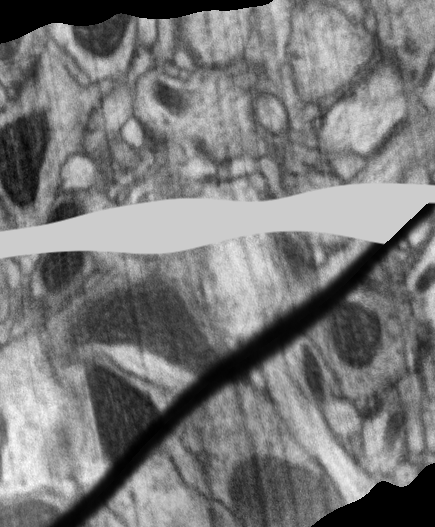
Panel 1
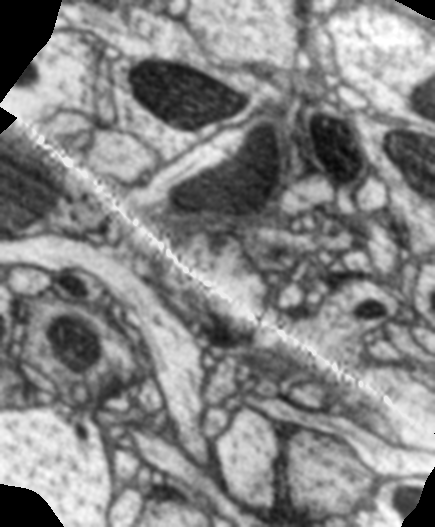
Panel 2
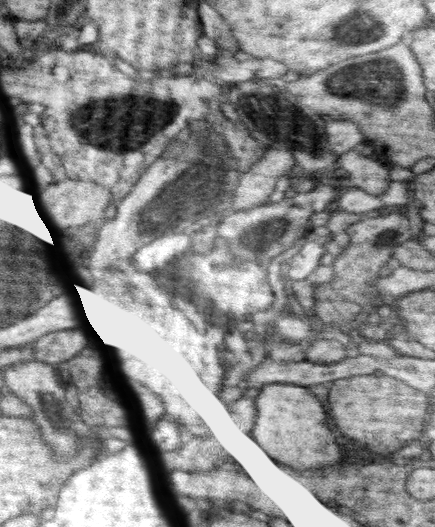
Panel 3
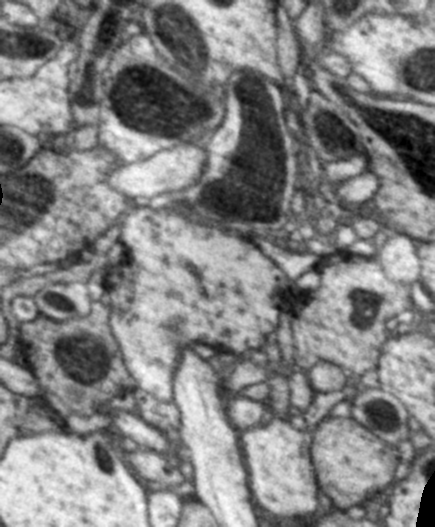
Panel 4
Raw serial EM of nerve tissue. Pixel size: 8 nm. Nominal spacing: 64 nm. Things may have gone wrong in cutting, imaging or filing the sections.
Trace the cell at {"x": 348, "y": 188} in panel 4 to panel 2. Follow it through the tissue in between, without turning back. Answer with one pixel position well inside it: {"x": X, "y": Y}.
{"x": 372, "y": 195}

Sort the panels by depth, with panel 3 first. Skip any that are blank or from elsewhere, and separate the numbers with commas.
3, 2, 1, 4

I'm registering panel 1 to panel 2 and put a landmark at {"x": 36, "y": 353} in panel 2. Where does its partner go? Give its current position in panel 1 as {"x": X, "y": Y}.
{"x": 392, "y": 364}

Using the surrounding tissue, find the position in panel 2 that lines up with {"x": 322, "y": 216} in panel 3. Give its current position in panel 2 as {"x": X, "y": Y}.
{"x": 329, "y": 259}

